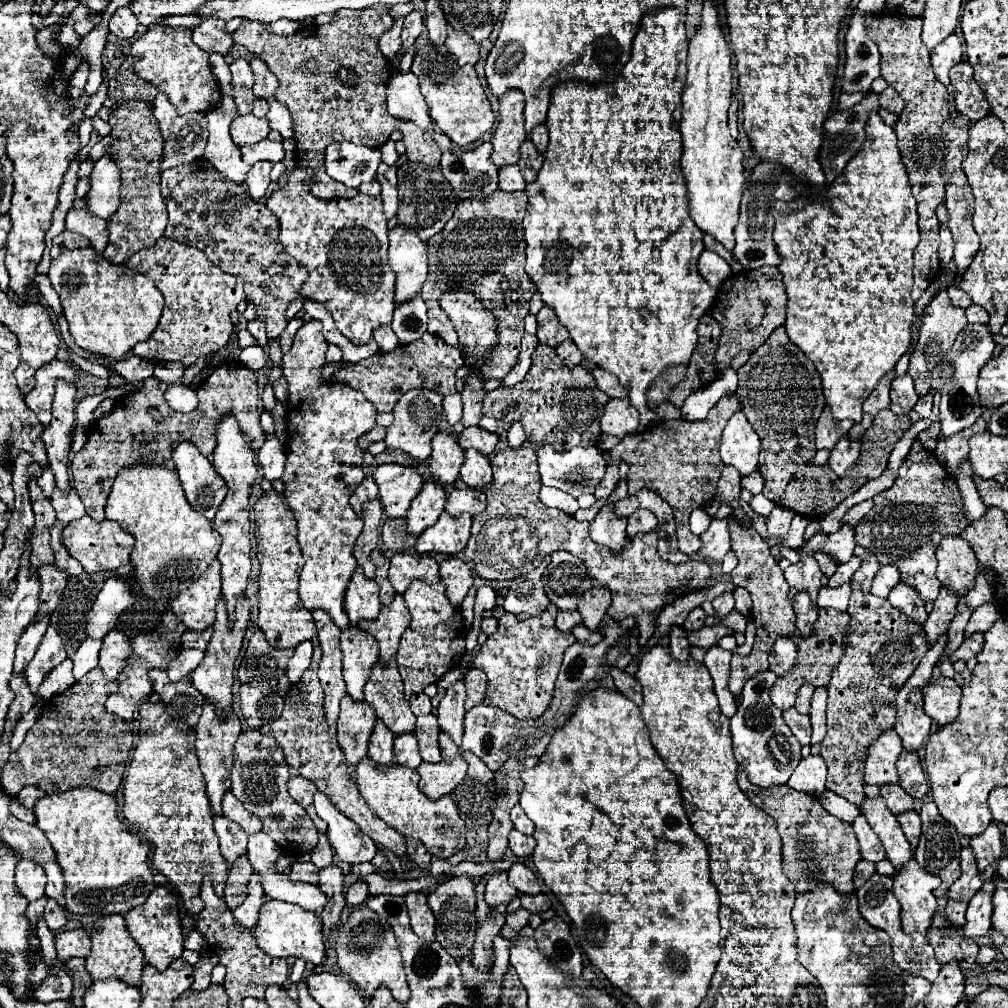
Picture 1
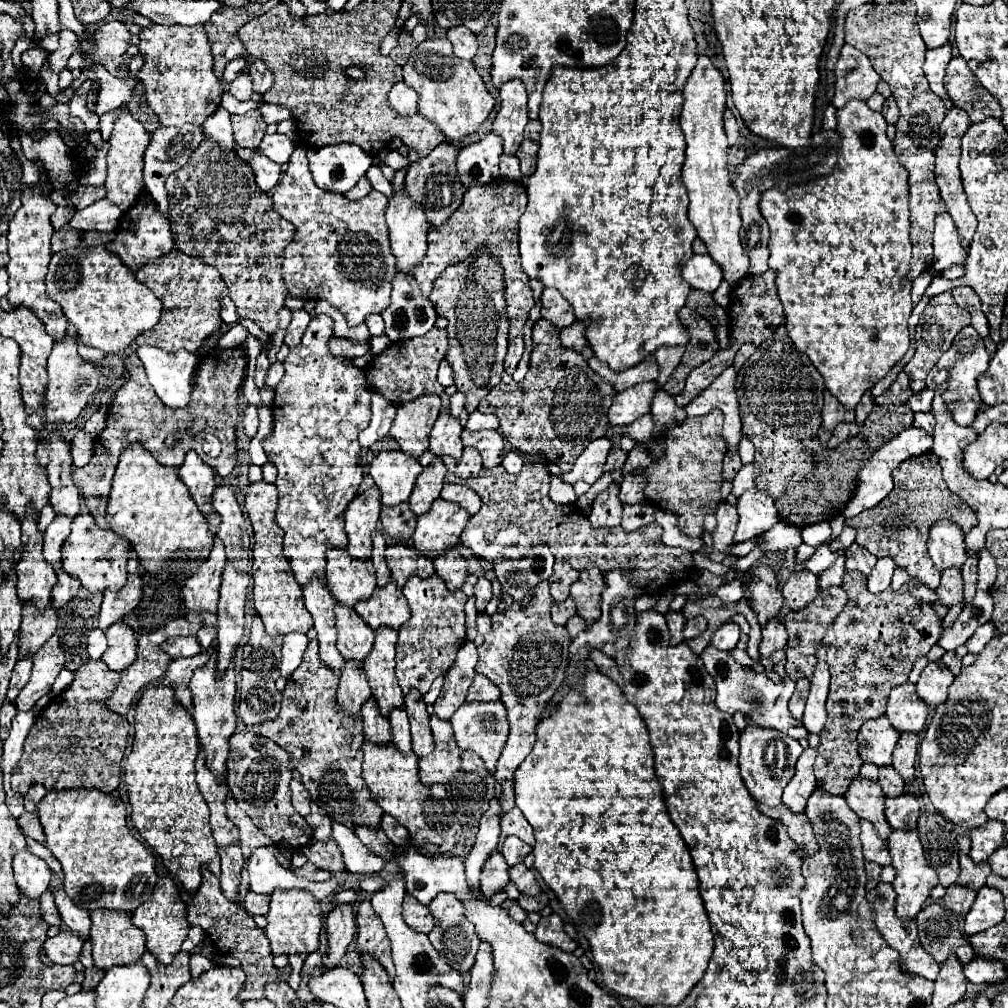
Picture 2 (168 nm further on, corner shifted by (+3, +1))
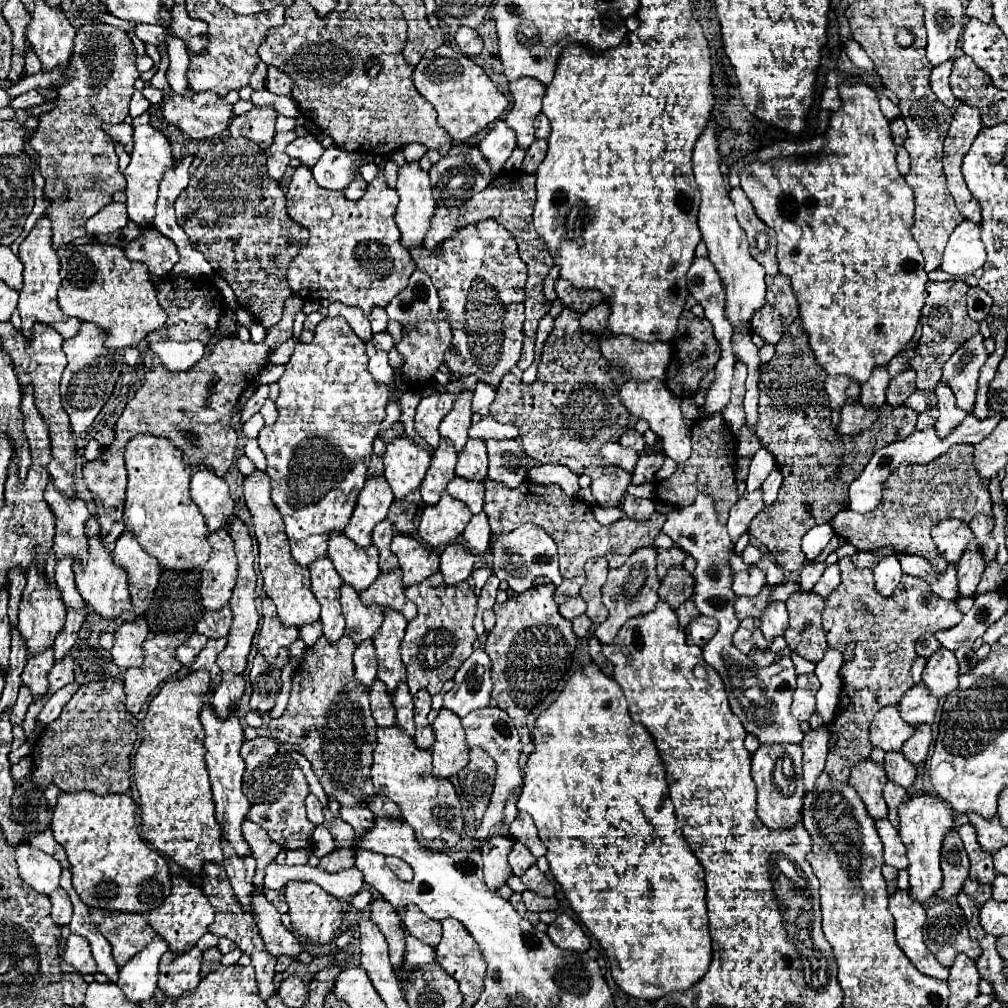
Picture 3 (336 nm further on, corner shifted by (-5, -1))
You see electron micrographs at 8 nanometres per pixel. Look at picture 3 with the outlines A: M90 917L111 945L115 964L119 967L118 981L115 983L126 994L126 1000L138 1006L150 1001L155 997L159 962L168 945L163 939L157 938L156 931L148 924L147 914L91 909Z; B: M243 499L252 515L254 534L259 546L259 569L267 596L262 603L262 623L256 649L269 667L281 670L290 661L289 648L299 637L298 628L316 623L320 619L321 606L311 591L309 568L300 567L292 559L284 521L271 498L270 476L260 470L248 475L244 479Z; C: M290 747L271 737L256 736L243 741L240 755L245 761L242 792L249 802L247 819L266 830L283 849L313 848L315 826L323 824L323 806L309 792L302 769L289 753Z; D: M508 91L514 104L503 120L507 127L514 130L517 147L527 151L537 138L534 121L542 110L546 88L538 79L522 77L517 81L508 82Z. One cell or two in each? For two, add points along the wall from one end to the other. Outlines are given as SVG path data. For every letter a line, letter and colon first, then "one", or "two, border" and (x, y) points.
A: two, border (156, 938), (137, 952), (119, 968)
B: two, border (267, 598), (273, 603), (278, 619), (283, 624), (293, 625), (297, 628)
C: two, border (309, 792), (304, 800), (304, 808), (306, 816), (315, 825)
D: one

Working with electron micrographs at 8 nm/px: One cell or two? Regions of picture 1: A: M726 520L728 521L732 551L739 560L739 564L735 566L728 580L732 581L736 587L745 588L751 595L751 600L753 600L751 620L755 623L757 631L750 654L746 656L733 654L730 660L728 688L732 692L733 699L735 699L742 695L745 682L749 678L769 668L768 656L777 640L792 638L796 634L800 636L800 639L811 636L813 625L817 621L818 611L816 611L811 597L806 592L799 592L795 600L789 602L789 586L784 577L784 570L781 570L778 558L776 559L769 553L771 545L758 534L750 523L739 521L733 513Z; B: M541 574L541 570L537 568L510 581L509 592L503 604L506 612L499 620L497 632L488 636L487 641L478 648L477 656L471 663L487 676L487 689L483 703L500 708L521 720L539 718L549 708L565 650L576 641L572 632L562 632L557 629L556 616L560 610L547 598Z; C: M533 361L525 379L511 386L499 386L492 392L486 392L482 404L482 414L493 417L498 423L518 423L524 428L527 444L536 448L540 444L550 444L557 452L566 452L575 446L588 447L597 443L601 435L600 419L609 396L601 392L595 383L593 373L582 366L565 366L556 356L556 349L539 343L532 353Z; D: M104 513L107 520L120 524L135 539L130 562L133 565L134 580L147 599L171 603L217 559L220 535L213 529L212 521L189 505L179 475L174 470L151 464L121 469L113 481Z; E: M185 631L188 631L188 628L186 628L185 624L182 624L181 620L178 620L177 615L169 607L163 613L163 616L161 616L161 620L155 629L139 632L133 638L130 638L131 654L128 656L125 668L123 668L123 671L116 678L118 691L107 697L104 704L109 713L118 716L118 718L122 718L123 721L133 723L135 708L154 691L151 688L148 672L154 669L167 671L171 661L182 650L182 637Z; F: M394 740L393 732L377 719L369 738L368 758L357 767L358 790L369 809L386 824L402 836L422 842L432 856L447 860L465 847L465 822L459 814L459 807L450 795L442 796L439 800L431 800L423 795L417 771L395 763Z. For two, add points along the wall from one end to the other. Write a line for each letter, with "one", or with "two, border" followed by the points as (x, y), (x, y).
A: two, border (792, 602), (792, 608), (796, 617), (797, 633)
B: two, border (549, 602), (546, 608), (538, 615), (521, 617), (506, 611)
C: one
D: one
E: one
F: two, border (368, 756), (380, 768), (394, 763)

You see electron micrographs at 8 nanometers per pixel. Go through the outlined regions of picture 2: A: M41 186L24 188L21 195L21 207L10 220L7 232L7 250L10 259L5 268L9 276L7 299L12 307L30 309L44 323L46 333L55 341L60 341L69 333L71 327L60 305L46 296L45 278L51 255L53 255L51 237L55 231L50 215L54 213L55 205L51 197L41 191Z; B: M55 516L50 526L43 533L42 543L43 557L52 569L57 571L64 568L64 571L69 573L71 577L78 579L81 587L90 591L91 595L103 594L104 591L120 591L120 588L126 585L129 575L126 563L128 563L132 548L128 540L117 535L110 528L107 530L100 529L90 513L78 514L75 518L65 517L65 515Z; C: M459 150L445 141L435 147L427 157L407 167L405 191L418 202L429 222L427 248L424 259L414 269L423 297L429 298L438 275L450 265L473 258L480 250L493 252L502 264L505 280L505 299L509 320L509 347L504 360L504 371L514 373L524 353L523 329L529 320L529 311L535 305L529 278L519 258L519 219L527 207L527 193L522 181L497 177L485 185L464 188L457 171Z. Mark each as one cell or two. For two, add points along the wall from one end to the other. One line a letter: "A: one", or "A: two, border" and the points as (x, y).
A: one
B: two, border (74, 518), (69, 533), (60, 548), (62, 567)
C: two, border (465, 188), (461, 202), (447, 219), (439, 225), (429, 226)

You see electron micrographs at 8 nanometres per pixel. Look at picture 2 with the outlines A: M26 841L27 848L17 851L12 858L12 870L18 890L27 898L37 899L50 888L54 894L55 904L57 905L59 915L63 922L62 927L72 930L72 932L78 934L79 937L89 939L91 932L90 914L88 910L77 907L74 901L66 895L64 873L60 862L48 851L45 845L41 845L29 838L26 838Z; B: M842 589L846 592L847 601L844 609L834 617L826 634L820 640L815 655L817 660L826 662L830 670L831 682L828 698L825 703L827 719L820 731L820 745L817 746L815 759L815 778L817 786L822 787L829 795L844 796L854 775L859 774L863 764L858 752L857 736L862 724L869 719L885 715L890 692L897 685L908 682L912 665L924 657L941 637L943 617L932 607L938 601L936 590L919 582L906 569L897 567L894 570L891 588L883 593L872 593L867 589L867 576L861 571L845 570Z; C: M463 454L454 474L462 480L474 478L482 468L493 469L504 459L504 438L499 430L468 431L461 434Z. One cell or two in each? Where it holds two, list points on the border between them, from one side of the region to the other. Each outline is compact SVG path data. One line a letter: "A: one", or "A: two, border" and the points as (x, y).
A: two, border (26, 848), (36, 854), (51, 870), (52, 875), (49, 887)
B: two, border (890, 590), (906, 591), (921, 601), (931, 602)
C: two, border (463, 446), (470, 445), (477, 450), (482, 459), (483, 467)

